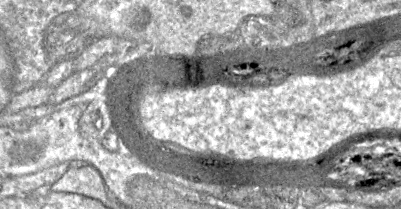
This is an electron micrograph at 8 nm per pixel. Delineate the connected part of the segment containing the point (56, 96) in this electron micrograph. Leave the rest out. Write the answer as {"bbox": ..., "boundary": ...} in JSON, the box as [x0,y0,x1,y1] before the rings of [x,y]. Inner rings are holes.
{"bbox":[46,68,107,104],"boundary":[[[86,68],[84,70],[74,71],[68,78],[54,88],[46,104],[58,104],[88,90],[101,77],[106,75],[107,70]]]}

